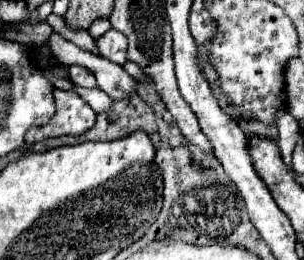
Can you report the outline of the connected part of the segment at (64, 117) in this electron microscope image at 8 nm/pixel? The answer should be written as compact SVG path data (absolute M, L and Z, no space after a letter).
M55 89L55 103L57 103L55 117L47 125L27 131L25 141L29 145L37 141L45 141L49 137L81 135L95 125L95 117L97 117L95 111L75 91Z

